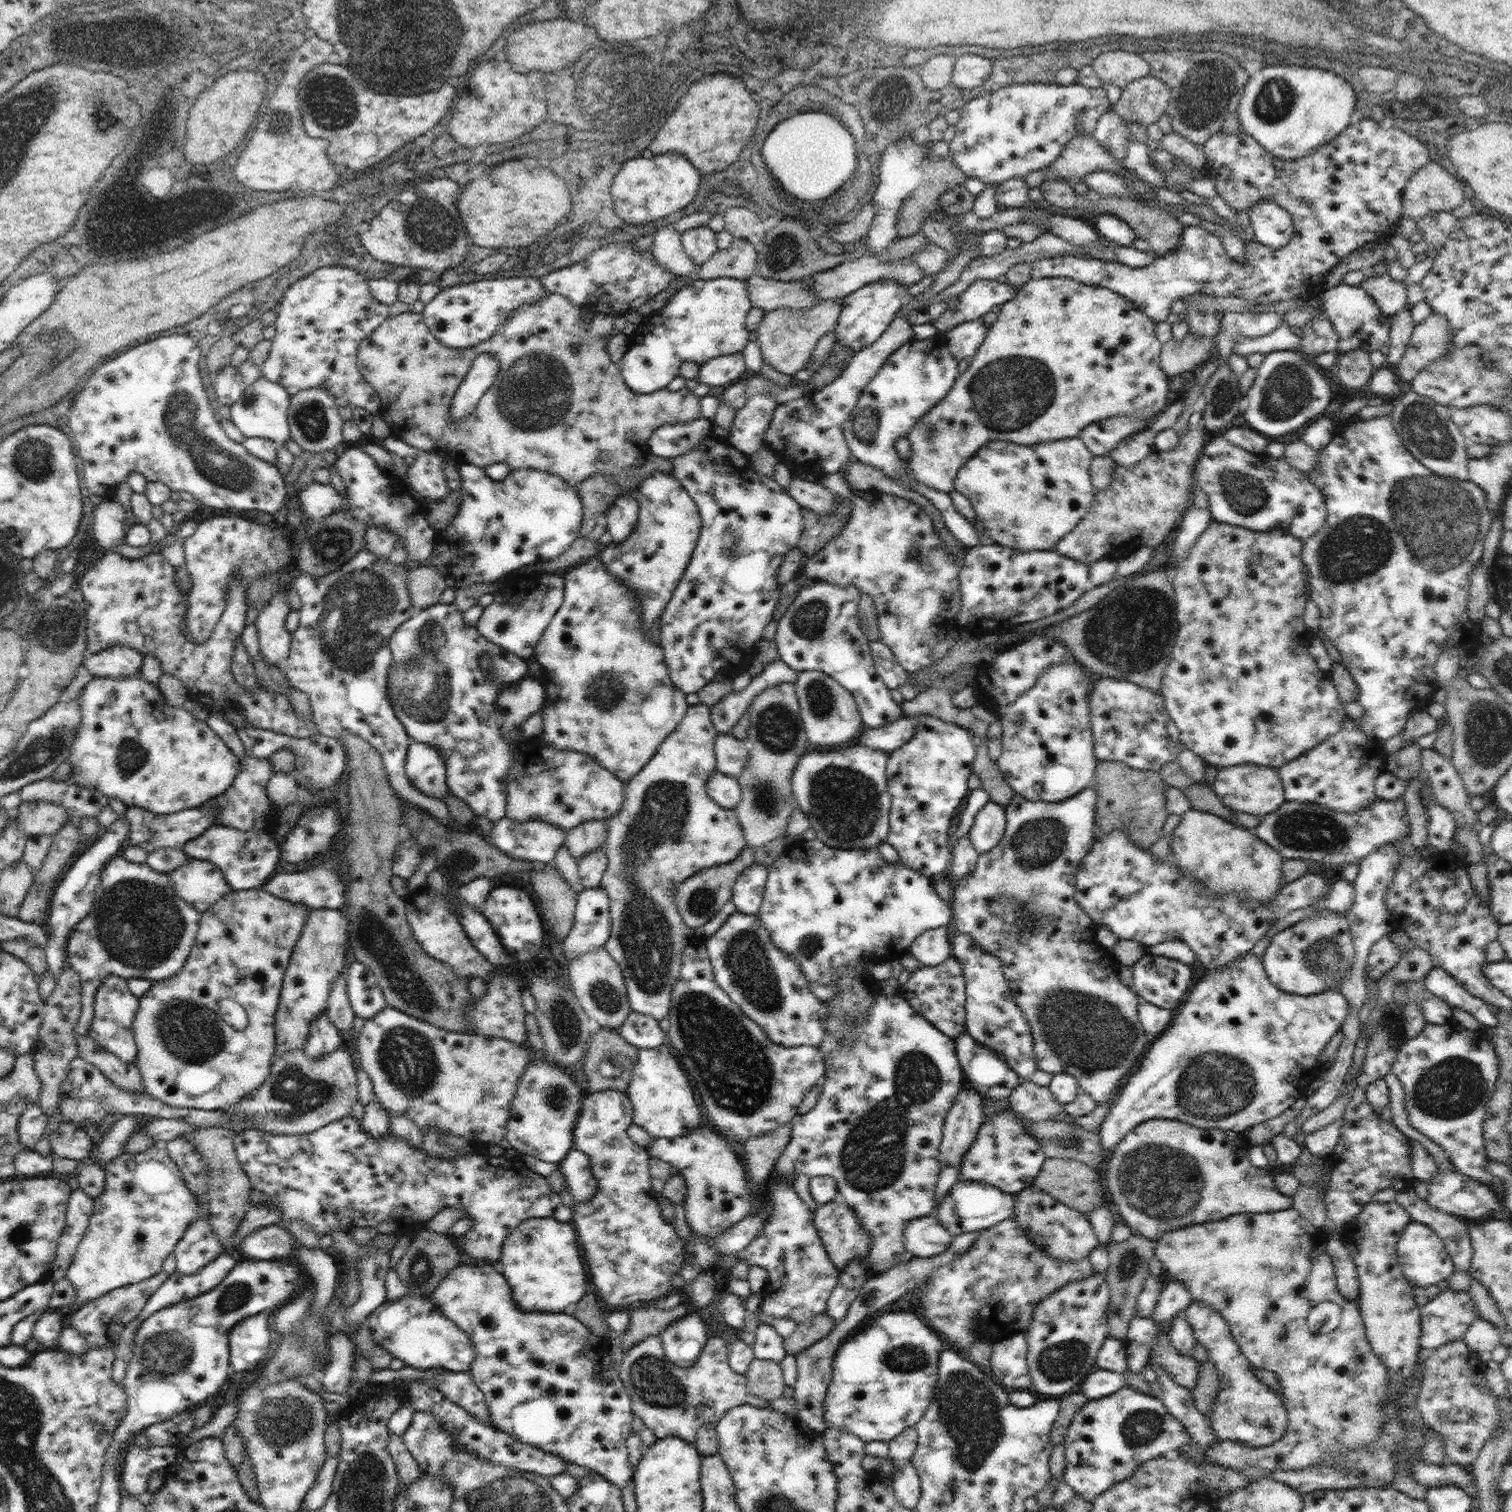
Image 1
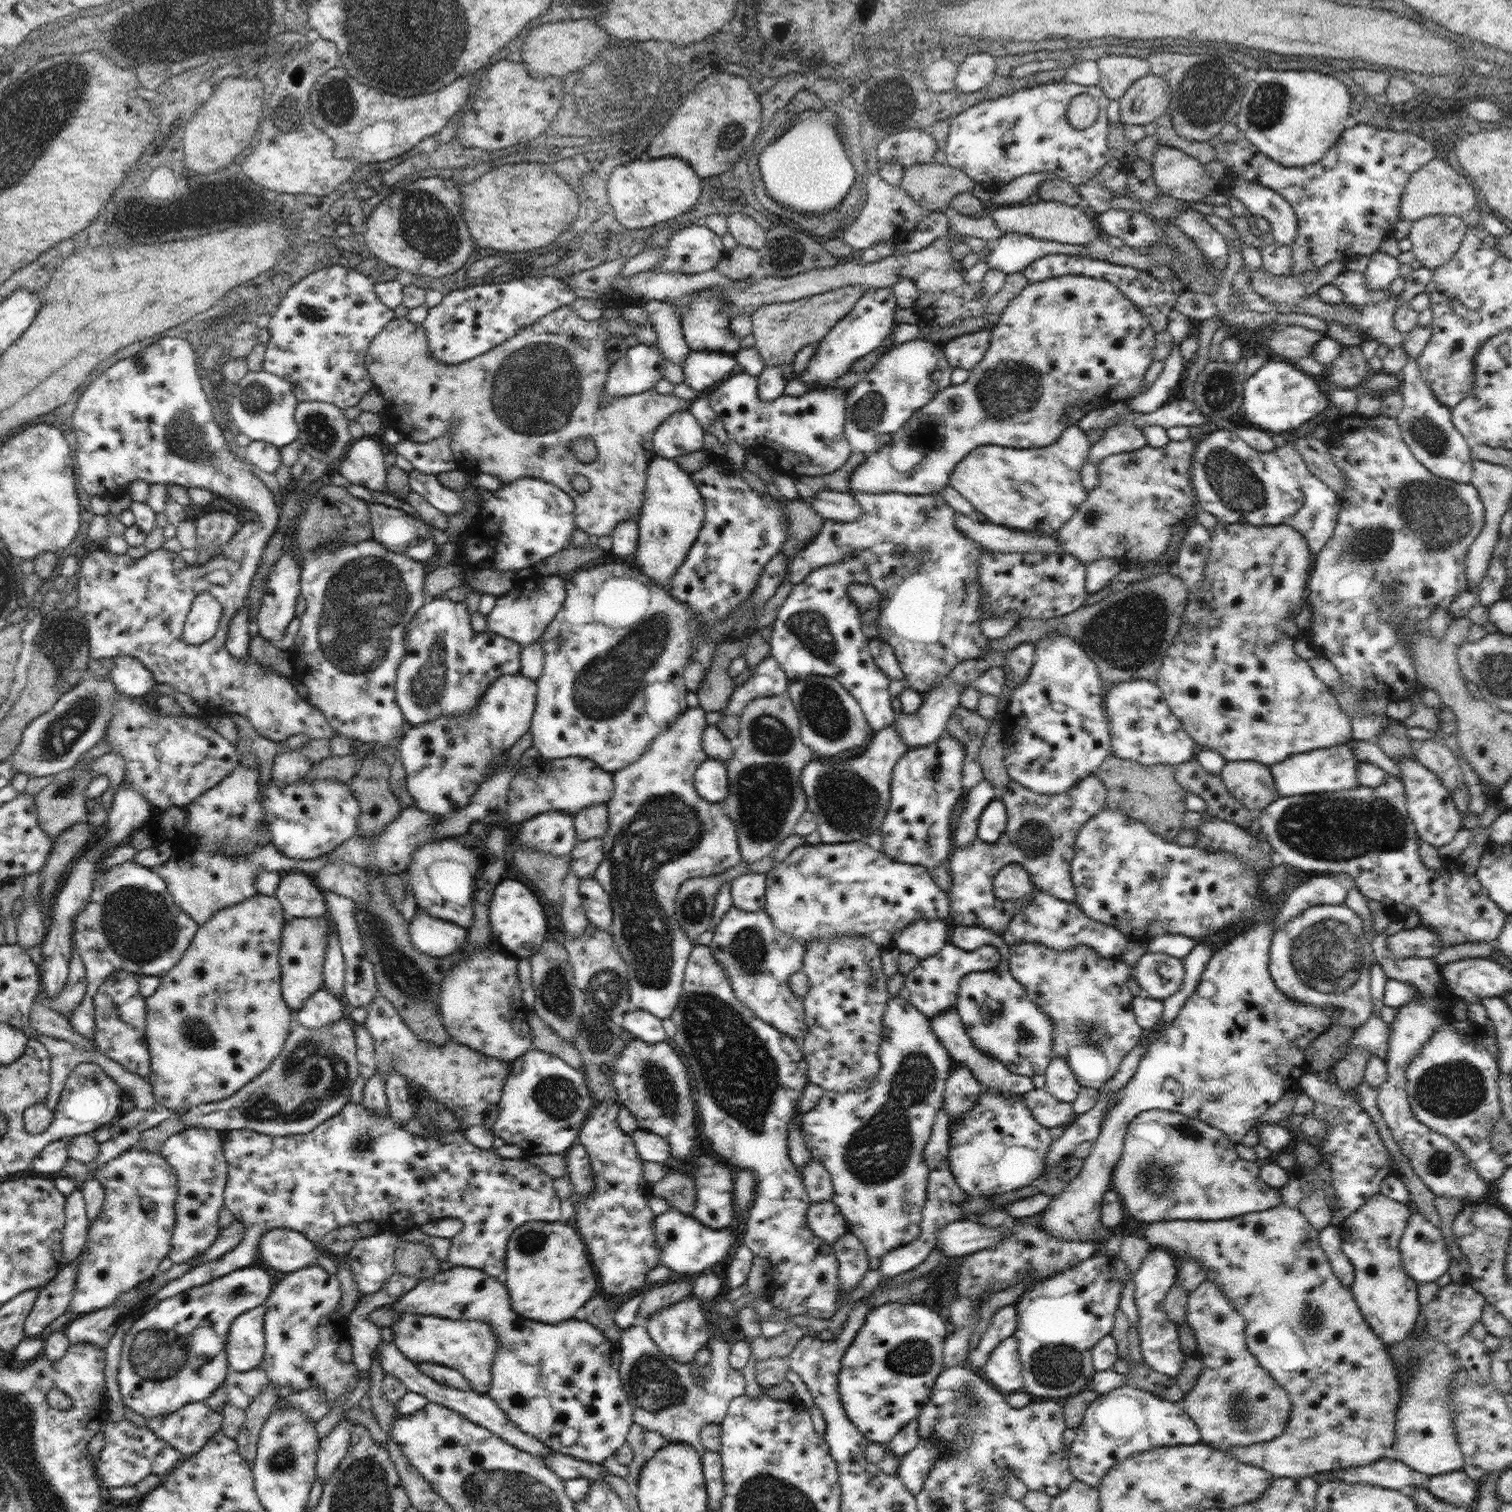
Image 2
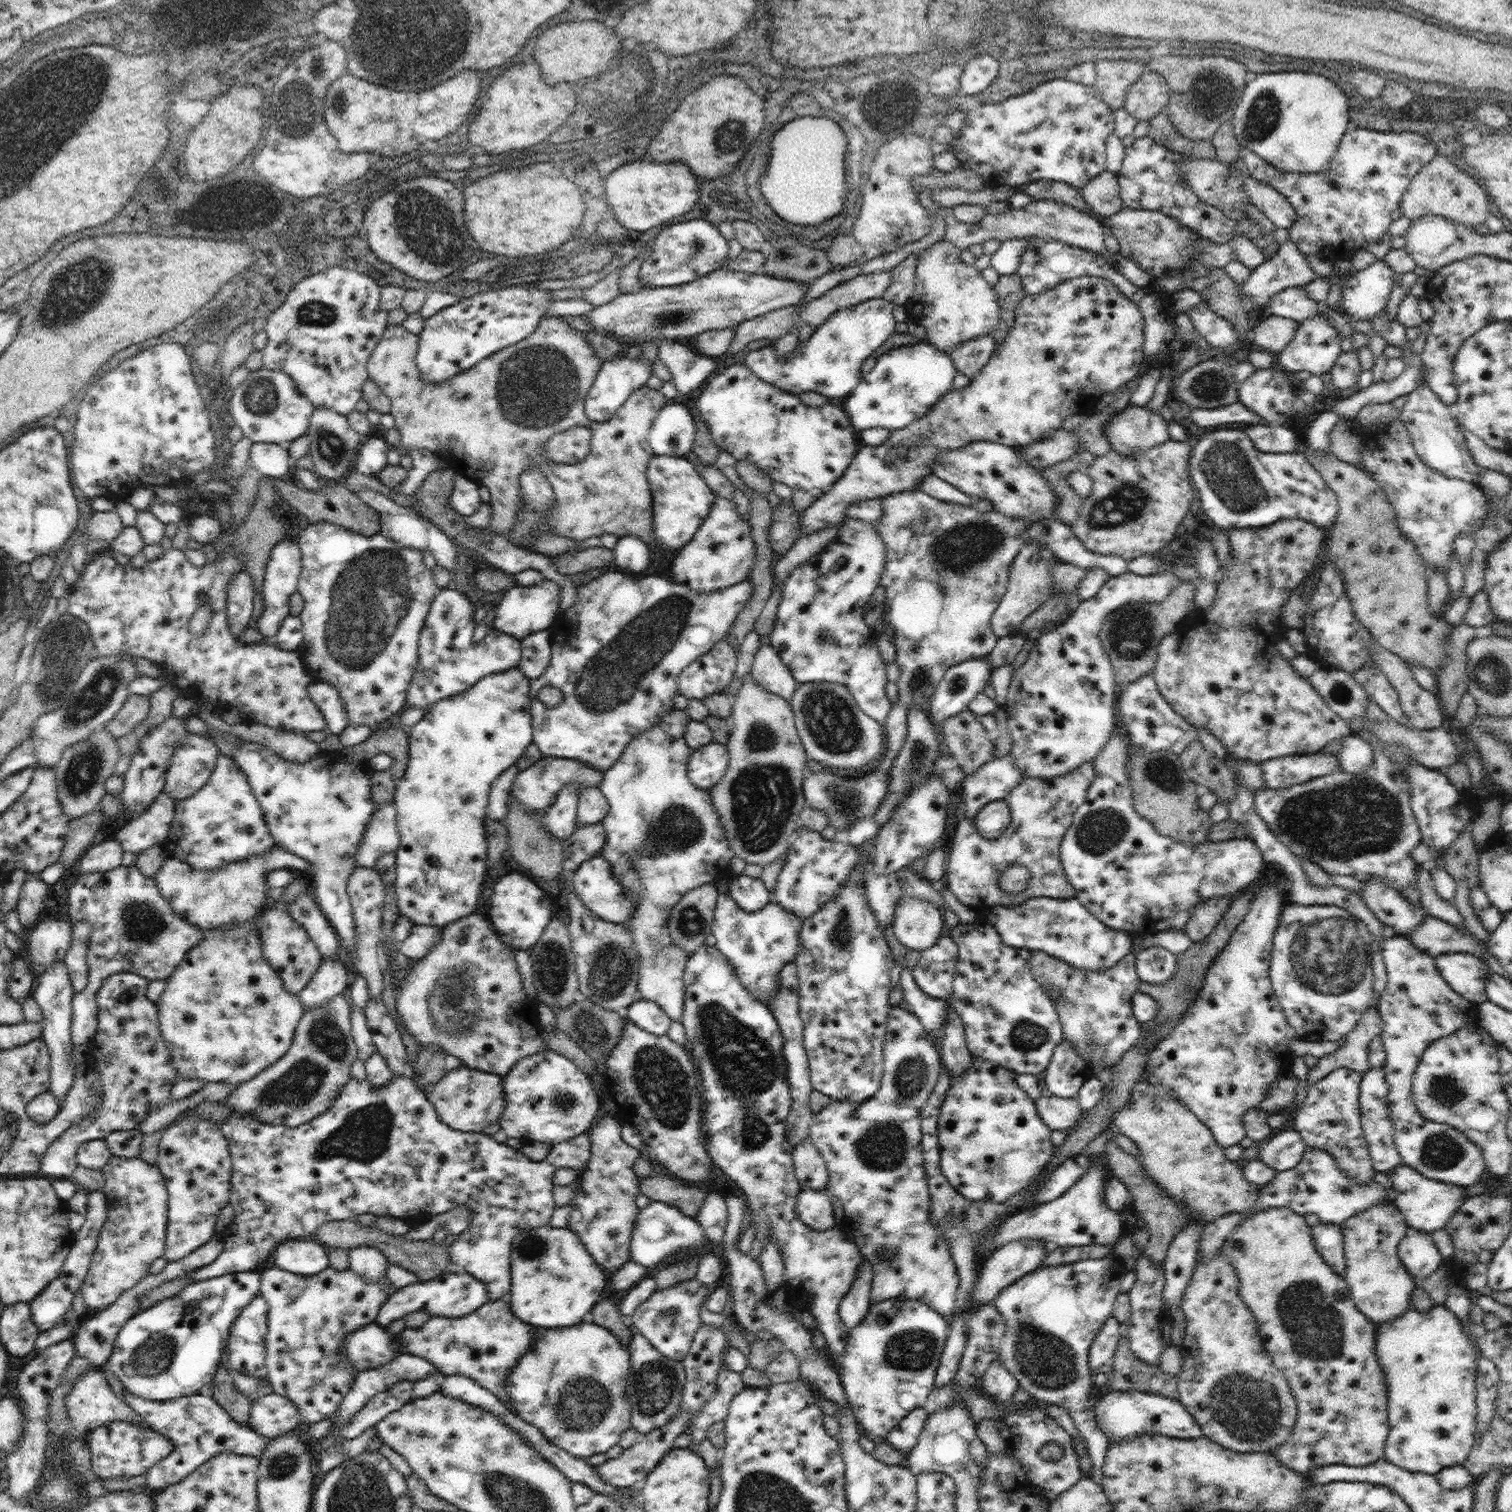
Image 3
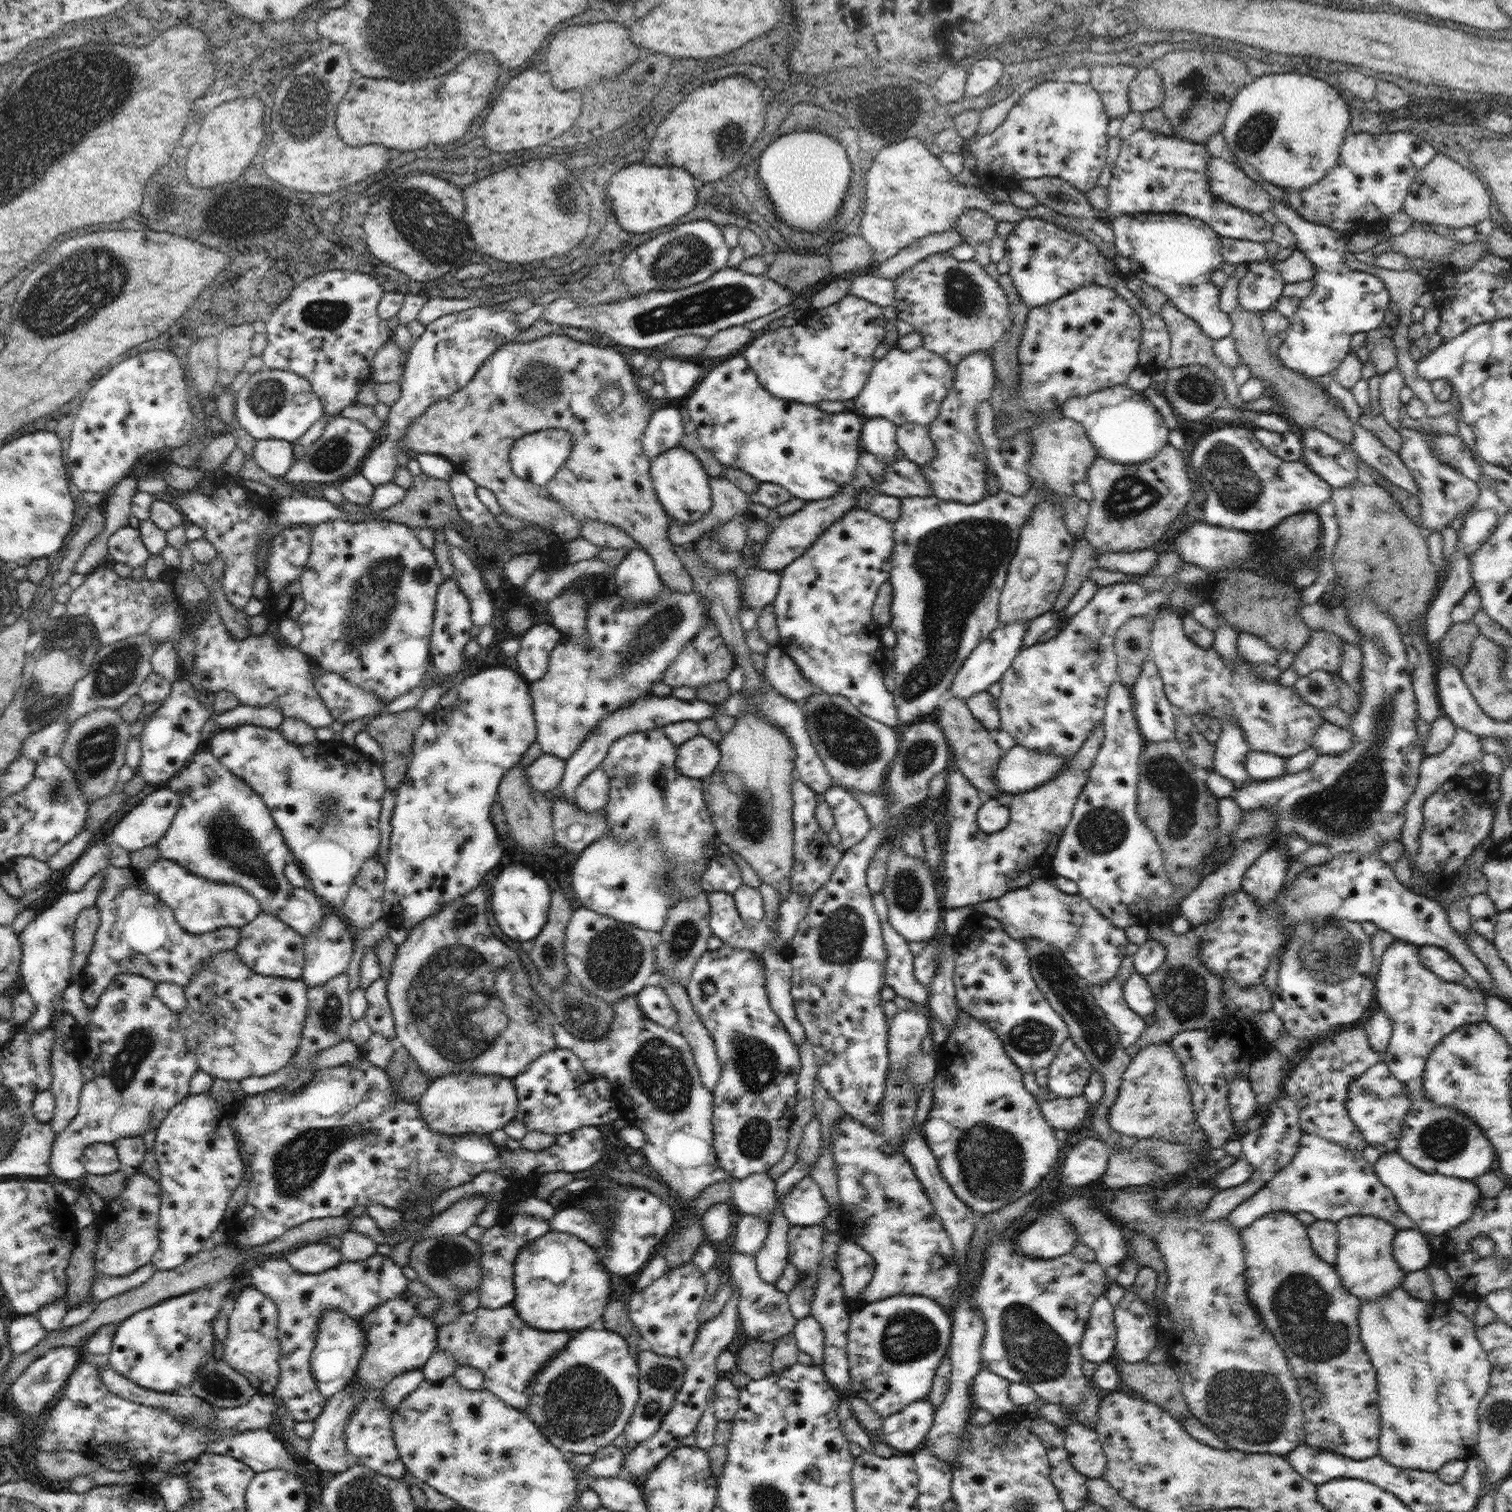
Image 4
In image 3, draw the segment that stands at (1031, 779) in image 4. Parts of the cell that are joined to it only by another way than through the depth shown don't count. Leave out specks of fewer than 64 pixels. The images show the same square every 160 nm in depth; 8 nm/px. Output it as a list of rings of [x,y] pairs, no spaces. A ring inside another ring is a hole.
[[[994,755],[961,784],[966,816],[974,819],[982,807],[993,800],[1005,799],[1011,788],[1025,776],[1015,765],[1013,756]]]

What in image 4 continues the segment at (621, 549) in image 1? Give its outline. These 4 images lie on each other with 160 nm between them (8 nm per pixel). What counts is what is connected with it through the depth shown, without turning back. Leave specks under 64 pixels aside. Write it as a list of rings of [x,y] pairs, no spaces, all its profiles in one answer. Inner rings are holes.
[[[680,446],[671,448],[666,452],[661,452],[649,462],[649,471],[656,491],[658,500],[662,503],[669,520],[677,520],[679,524],[689,524],[689,522],[698,522],[712,506],[710,476],[704,470],[702,463],[695,454]]]

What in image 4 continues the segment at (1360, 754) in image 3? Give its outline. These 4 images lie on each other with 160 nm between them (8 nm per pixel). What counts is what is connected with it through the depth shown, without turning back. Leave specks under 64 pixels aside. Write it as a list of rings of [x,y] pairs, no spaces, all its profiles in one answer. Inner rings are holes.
[[[1325,721],[1318,727],[1311,746],[1322,755],[1344,754],[1354,746],[1354,736],[1348,729]]]

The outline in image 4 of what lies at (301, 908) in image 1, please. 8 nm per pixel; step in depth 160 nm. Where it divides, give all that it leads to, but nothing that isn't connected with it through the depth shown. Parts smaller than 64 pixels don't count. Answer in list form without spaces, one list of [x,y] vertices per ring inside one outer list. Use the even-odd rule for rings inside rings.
[[[234,949],[216,953],[184,987],[186,1006],[183,1011],[177,1013],[179,1029],[182,1031],[185,1045],[195,1056],[195,1062],[198,1063],[198,1069],[212,1075],[214,1078],[242,1081],[249,1076],[266,1076],[275,1073],[286,1066],[286,1064],[289,1064],[290,1059],[294,1056],[294,1053],[297,1051],[298,1045],[300,1044],[302,1029],[306,1020],[308,1008],[307,990],[308,986],[302,978],[294,980],[258,974],[255,970],[252,970],[240,956],[238,956],[238,953]]]

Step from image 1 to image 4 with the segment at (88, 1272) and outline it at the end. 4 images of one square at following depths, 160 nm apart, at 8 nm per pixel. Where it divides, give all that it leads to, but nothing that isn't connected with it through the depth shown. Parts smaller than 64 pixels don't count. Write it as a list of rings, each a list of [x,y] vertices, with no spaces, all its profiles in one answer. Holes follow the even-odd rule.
[[[133,1170],[127,1178],[124,1190],[111,1201],[106,1202],[107,1208],[94,1224],[97,1226],[97,1246],[94,1255],[94,1268],[104,1276],[126,1276],[151,1262],[154,1253],[160,1246],[159,1226],[161,1186],[150,1175]]]

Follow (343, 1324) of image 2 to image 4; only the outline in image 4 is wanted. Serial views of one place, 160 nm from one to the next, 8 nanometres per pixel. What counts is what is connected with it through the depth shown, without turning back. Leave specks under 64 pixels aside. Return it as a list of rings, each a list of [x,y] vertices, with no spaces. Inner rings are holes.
[[[375,1254],[366,1260],[354,1262],[342,1260],[331,1269],[320,1274],[304,1274],[298,1272],[284,1259],[269,1259],[259,1263],[251,1270],[252,1285],[265,1296],[271,1298],[278,1307],[278,1340],[282,1344],[278,1366],[280,1378],[274,1395],[281,1398],[287,1412],[295,1422],[313,1421],[324,1410],[325,1398],[318,1390],[318,1385],[310,1366],[310,1354],[316,1347],[317,1330],[321,1316],[327,1310],[341,1310],[356,1321],[364,1318],[371,1310],[381,1304],[400,1296],[408,1288],[409,1279],[402,1273],[402,1267],[396,1265],[388,1255]]]

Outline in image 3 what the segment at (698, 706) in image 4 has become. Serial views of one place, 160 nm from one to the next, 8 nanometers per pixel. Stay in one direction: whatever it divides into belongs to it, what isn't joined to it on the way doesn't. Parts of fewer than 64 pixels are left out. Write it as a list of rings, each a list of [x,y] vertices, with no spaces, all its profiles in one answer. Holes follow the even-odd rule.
[[[569,784],[558,793],[554,804],[542,814],[545,829],[562,842],[576,832],[578,799],[577,786]]]

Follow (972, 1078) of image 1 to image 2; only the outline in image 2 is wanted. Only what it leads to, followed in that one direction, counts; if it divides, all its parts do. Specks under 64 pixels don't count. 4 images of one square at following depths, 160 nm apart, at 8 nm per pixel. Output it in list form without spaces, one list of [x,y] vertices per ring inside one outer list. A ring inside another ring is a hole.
[[[951,1008],[946,1012],[941,1012],[936,1016],[931,1016],[931,1029],[938,1035],[939,1042],[947,1048],[949,1055],[955,1063],[961,1062],[965,1064],[970,1073],[974,1075],[974,1079],[980,1083],[981,1087],[986,1087],[990,1091],[1002,1091],[1002,1093],[1020,1094],[1032,1092],[1035,1090],[1034,1081],[1029,1077],[1020,1074],[1013,1074],[1006,1069],[1006,1065],[1002,1064],[998,1059],[992,1058],[989,1054],[982,1052],[977,1046],[974,1046],[970,1035],[966,1032],[961,1016],[956,1008]]]

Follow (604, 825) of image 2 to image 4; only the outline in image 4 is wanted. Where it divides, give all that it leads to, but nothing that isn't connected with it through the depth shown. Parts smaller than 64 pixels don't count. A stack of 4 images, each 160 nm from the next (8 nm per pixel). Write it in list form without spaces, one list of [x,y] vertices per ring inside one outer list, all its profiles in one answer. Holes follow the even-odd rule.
[[[601,765],[596,766],[578,785],[575,802],[584,812],[596,812],[607,805],[609,799],[609,780]]]

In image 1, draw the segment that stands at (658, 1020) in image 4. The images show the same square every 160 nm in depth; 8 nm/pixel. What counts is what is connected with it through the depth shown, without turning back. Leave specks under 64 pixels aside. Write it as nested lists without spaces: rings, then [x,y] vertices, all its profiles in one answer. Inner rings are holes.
[[[632,1010],[618,1028],[618,1032],[637,1048],[654,1049],[663,1042],[667,1042],[666,1034],[661,1029],[658,1020],[650,1015],[640,1014]]]

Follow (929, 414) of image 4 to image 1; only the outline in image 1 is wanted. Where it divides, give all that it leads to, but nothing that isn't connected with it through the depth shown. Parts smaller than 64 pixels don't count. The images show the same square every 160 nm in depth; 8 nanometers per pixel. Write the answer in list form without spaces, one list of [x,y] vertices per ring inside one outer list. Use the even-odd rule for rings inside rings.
[[[938,332],[932,338],[918,340],[911,338],[899,346],[880,367],[878,374],[864,387],[856,407],[843,424],[843,435],[849,444],[851,456],[864,464],[880,469],[894,482],[924,494],[941,512],[948,530],[966,548],[991,543],[989,537],[982,541],[974,523],[960,514],[946,491],[931,489],[919,483],[907,467],[905,459],[897,456],[895,442],[906,437],[908,431],[934,406],[942,403],[954,386],[959,362],[948,348],[947,338]]]

